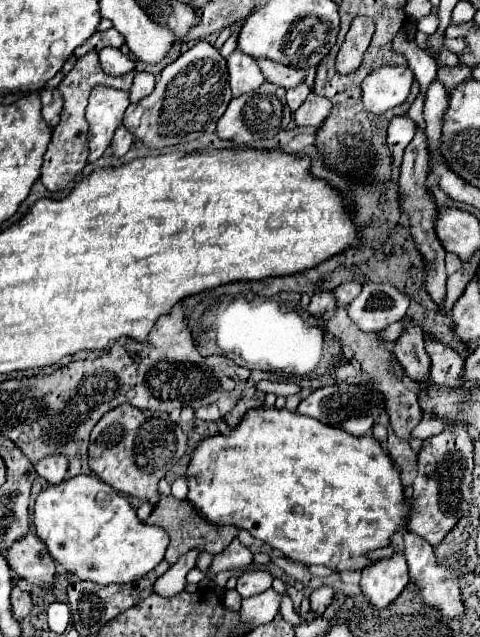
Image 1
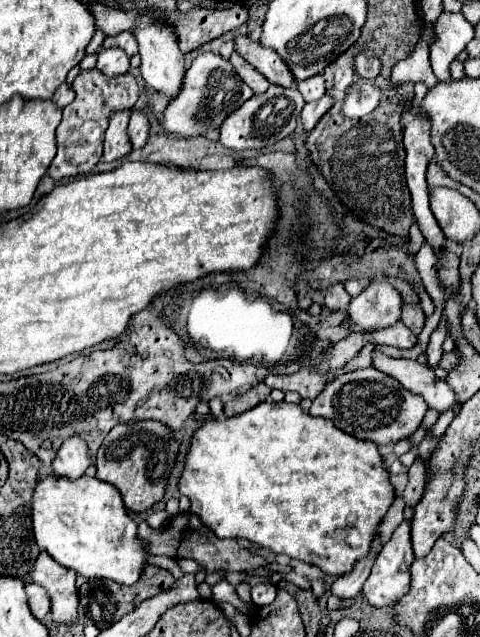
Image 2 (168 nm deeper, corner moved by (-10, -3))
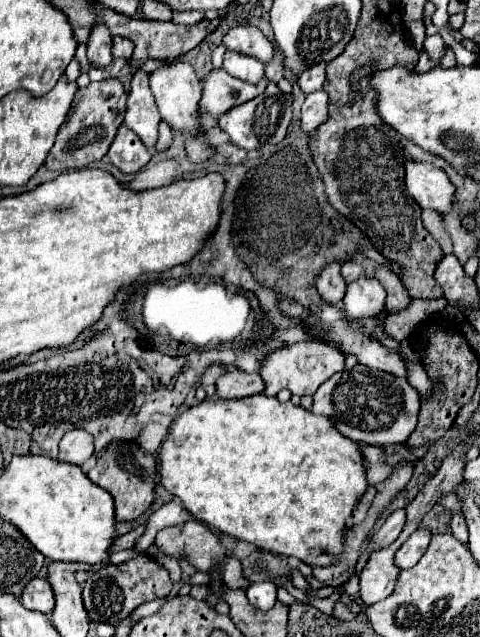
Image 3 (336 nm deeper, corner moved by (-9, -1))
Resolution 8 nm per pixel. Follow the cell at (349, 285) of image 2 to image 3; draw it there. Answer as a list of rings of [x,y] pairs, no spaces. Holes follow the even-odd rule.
[[[356,261],[342,265],[342,277],[344,277],[346,283],[352,283],[354,279],[360,279],[362,275],[364,275],[364,269],[362,269],[362,265],[356,263]]]

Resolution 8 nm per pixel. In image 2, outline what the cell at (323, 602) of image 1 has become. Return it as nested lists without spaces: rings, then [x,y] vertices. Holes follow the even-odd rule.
[[[375,535],[375,541],[371,541],[371,549],[367,553],[367,557],[363,557],[361,561],[355,563],[355,569],[353,573],[345,573],[341,575],[333,585],[331,585],[331,593],[337,595],[339,599],[351,599],[351,597],[357,597],[363,589],[363,583],[367,581],[369,573],[371,573],[371,567],[373,567],[373,561],[375,557],[379,555],[383,547],[383,541],[379,535]]]

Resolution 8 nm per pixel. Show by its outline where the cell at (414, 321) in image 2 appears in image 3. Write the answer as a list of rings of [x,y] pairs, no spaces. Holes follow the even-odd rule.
[[[378,265],[378,267],[376,267],[376,277],[378,277],[378,281],[380,281],[380,283],[386,287],[386,291],[388,291],[386,313],[388,313],[388,315],[396,315],[396,313],[404,311],[404,309],[410,305],[412,299],[410,299],[406,287],[402,285],[400,277],[394,275],[394,273],[392,273],[388,267],[384,267],[384,265]]]

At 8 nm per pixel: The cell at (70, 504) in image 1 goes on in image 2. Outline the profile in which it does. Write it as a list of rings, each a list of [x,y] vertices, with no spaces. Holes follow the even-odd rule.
[[[47,475],[37,479],[31,517],[39,549],[47,551],[59,565],[87,579],[111,579],[121,585],[133,585],[147,563],[145,545],[137,539],[137,523],[123,507],[119,491],[97,477],[83,475],[71,481]]]

